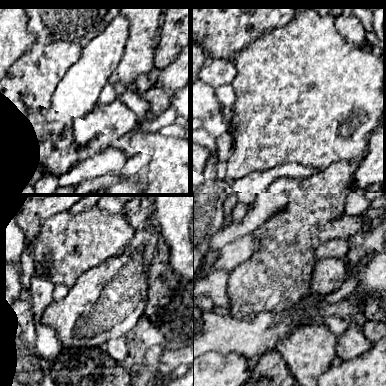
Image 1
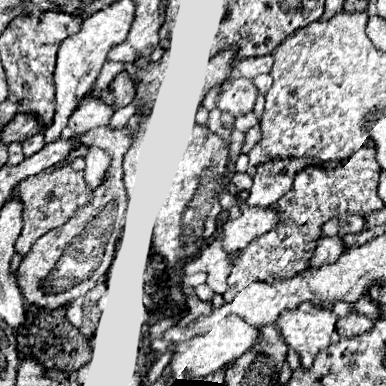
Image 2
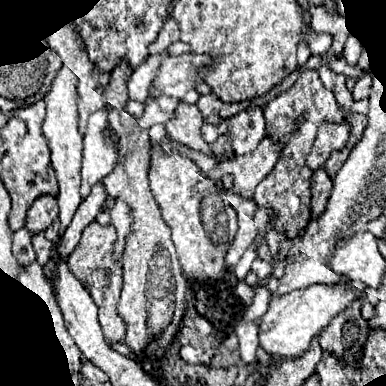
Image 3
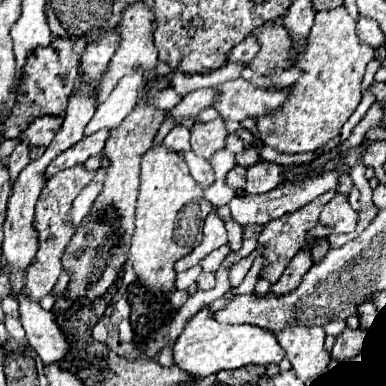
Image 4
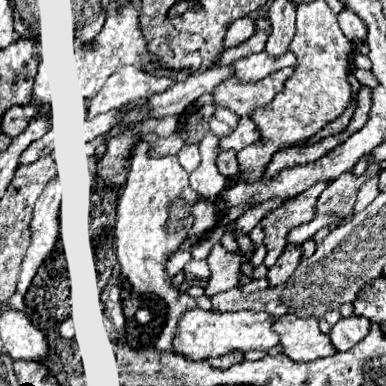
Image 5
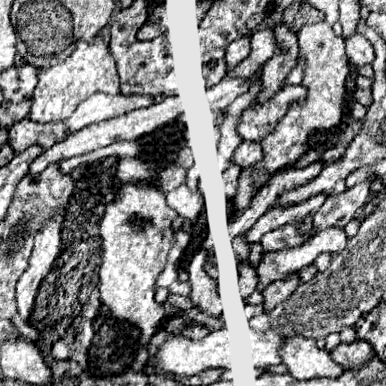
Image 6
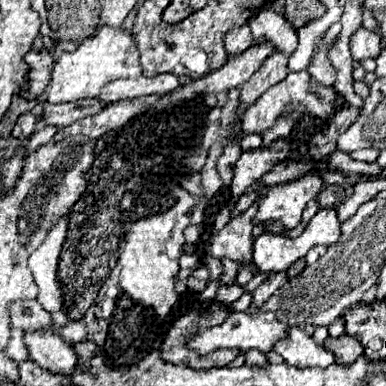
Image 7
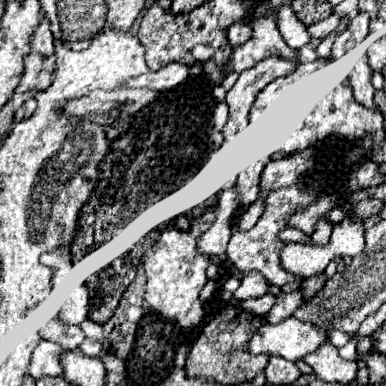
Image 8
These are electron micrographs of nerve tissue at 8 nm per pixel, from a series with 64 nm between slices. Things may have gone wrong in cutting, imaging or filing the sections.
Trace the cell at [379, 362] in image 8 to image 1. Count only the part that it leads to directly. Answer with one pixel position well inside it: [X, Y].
[353, 344]

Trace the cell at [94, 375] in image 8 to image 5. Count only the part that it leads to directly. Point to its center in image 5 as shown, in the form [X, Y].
[22, 339]

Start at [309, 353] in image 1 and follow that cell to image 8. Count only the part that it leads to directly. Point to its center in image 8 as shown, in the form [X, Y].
[327, 365]

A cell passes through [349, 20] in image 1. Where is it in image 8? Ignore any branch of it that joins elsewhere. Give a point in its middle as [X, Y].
[380, 50]

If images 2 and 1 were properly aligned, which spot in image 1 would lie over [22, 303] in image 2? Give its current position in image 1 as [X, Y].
[64, 340]

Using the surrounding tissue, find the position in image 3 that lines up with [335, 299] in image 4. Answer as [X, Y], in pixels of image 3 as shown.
[368, 204]

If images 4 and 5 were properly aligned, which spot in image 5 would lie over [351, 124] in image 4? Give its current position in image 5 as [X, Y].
[353, 109]

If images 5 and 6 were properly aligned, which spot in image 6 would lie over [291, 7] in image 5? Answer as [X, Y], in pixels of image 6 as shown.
[291, 28]

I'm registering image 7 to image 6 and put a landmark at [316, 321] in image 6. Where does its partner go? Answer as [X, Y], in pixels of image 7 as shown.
[306, 311]

